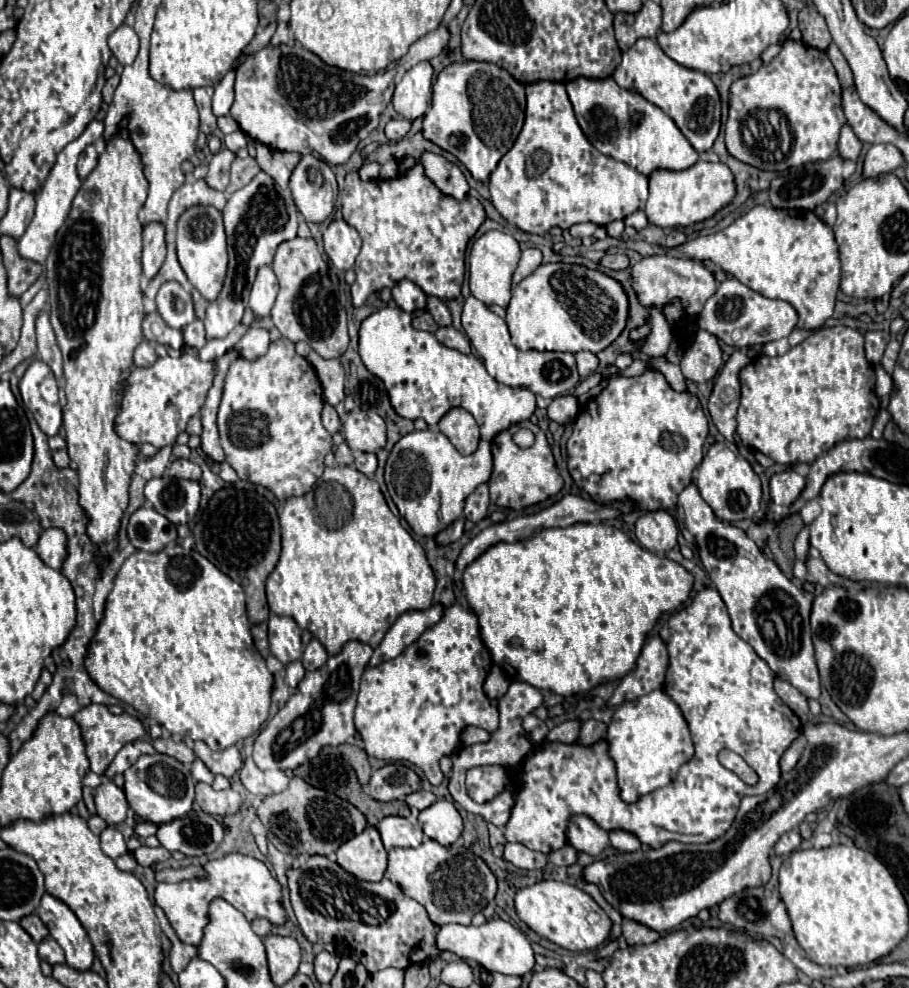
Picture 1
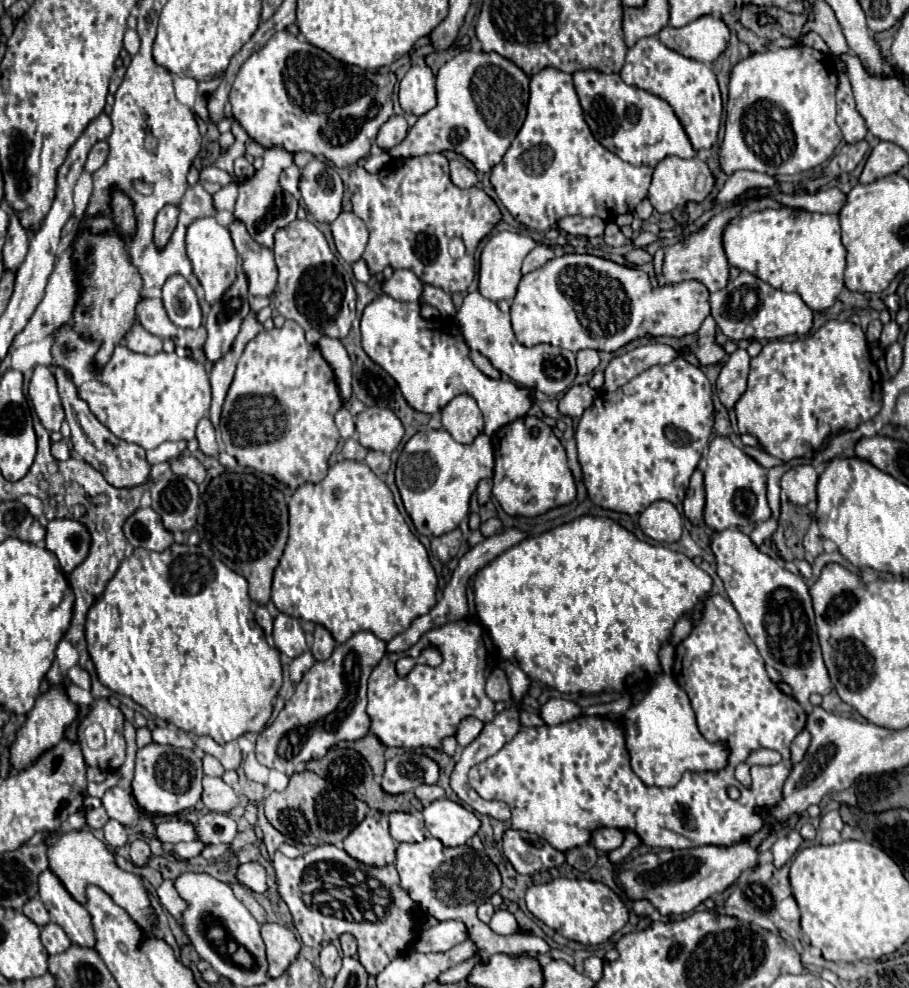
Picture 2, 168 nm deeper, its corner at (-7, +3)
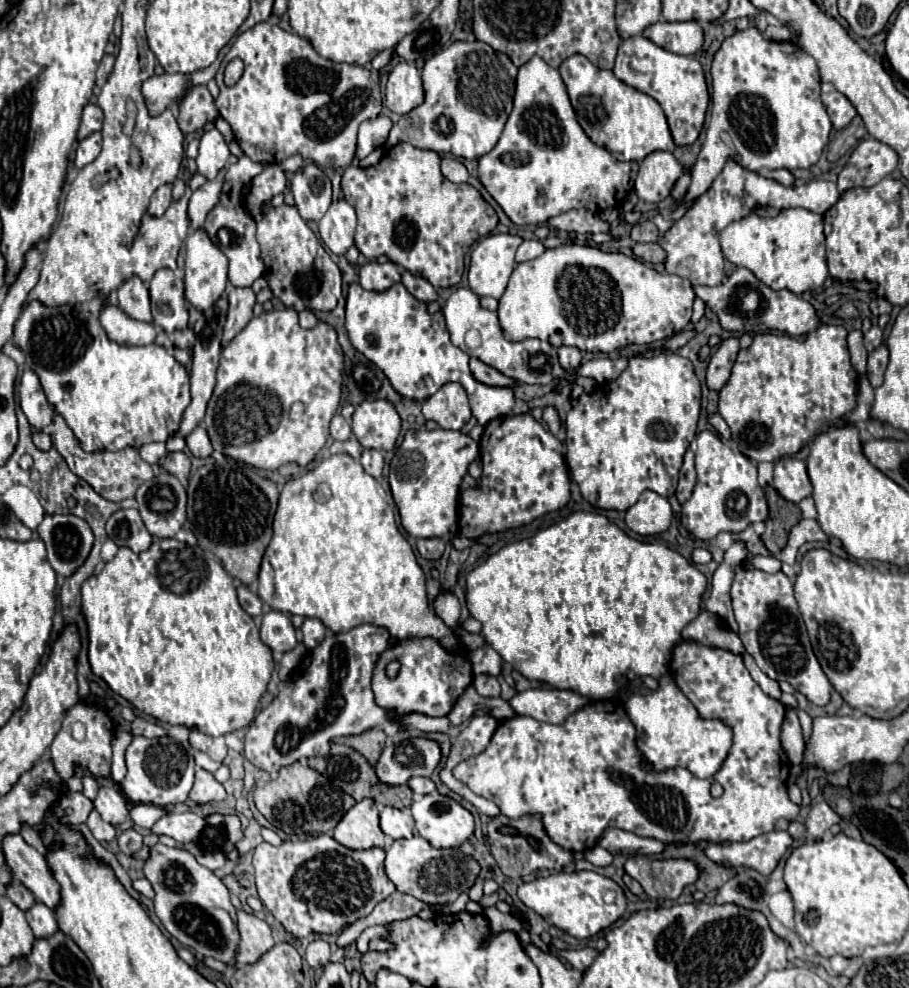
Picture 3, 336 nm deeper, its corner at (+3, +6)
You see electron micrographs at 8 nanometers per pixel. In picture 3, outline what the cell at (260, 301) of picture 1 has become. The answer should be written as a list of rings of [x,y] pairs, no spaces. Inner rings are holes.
[[[242,155],[238,159],[238,163],[226,167],[224,191],[222,191],[220,203],[208,213],[208,219],[204,223],[204,229],[208,231],[208,235],[214,241],[214,245],[218,245],[218,249],[230,261],[228,279],[230,279],[230,283],[234,287],[252,287],[252,283],[258,277],[264,275],[264,265],[262,265],[262,259],[260,259],[260,247],[258,247],[258,241],[256,241],[256,221],[254,221],[254,217],[248,215],[248,211],[244,207],[246,183],[250,183],[252,177],[256,177],[260,171],[262,171],[262,165],[250,161],[246,155]],[[222,229],[228,229],[228,237],[220,235]]]

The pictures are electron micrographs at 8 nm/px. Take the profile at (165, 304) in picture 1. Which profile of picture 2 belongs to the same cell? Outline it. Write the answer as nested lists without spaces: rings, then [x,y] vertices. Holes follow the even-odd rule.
[[[170,276],[162,286],[162,300],[168,318],[178,328],[198,328],[202,322],[200,304],[194,288],[184,276]]]

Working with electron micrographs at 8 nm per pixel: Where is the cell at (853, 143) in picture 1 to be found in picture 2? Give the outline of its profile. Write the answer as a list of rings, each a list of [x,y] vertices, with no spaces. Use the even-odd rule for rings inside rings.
[[[838,84],[838,90],[836,90],[836,108],[838,108],[836,122],[838,122],[838,126],[840,126],[842,134],[844,134],[844,140],[848,144],[854,144],[854,142],[862,140],[868,130],[866,130],[864,118],[856,110],[850,84]]]

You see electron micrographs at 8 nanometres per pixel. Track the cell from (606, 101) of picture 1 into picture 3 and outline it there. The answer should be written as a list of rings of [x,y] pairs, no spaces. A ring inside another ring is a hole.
[[[572,55],[568,57],[562,65],[560,65],[560,75],[562,81],[568,89],[570,101],[574,105],[574,111],[578,115],[578,123],[580,127],[586,131],[586,135],[600,147],[606,147],[616,159],[620,161],[642,161],[646,155],[654,153],[654,151],[674,151],[674,139],[670,137],[670,129],[666,123],[666,115],[662,113],[662,107],[658,105],[658,101],[654,101],[650,95],[622,83],[620,79],[614,77],[612,71],[602,71],[596,65],[592,65],[586,57],[582,55]]]

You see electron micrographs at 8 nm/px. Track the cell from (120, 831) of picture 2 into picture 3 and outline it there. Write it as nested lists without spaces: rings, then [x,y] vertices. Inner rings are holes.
[[[92,811],[92,813],[90,813],[90,817],[88,817],[86,825],[90,827],[92,835],[94,835],[98,841],[112,841],[112,839],[116,837],[114,827],[112,827],[110,823],[102,821],[102,817],[100,817],[96,811]]]

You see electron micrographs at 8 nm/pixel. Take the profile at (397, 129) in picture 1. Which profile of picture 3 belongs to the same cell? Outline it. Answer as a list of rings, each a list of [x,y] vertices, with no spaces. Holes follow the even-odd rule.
[[[378,115],[376,119],[364,121],[360,125],[360,133],[358,133],[358,151],[356,151],[356,157],[364,159],[376,147],[382,147],[386,143],[386,139],[388,139],[390,129],[392,129],[392,121],[386,115]]]

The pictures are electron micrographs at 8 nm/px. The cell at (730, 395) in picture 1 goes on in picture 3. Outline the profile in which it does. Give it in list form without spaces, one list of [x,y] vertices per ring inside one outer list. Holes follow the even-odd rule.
[[[730,337],[730,339],[724,339],[718,347],[718,351],[710,357],[710,363],[708,363],[708,375],[706,375],[706,381],[708,381],[708,389],[714,389],[714,391],[720,391],[728,379],[730,379],[730,371],[734,367],[734,361],[736,361],[736,355],[738,355],[738,339],[736,337]]]

